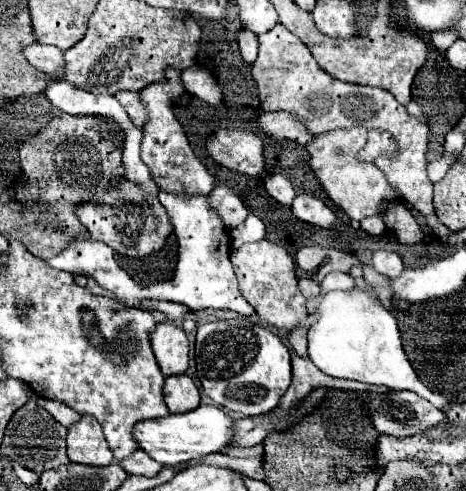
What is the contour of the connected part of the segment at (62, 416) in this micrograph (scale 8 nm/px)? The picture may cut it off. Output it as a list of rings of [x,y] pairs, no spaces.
[[[39,397],[37,399],[39,401],[39,405],[43,407],[43,409],[47,409],[63,427],[71,427],[71,425],[75,425],[79,419],[81,419],[81,415],[75,411],[75,409],[71,409],[71,407],[67,407],[65,403],[61,403],[61,401],[53,401],[53,399],[43,399],[43,397]]]

